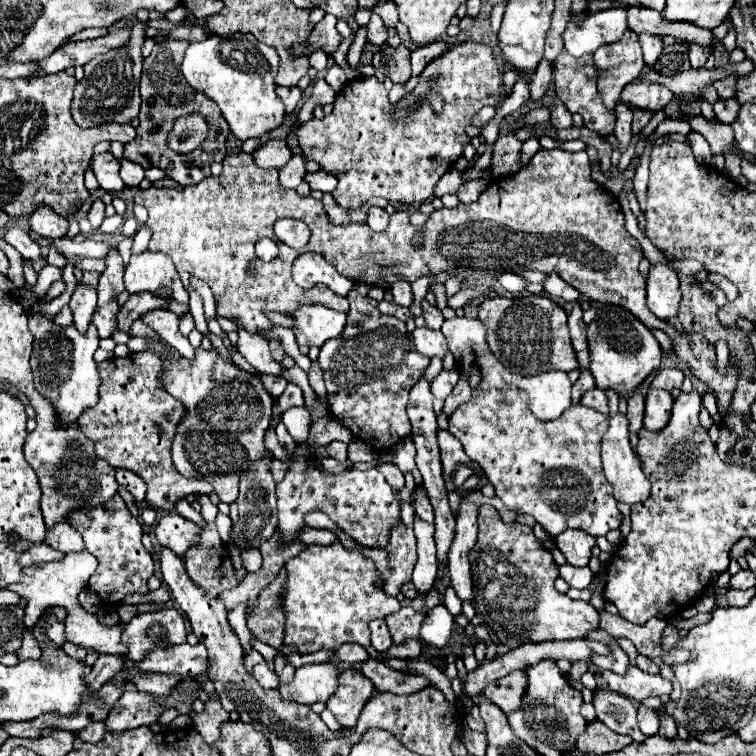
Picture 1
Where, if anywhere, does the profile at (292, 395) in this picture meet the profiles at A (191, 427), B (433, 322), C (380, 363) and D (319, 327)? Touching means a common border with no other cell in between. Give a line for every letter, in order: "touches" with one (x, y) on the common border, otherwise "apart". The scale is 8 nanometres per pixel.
A: touches (270, 416)
B: apart
C: apart
D: apart

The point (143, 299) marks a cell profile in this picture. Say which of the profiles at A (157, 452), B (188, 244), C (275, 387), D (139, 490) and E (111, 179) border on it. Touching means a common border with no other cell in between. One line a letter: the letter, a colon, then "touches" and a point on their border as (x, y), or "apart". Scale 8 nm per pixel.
A: apart
B: apart
C: apart
D: apart
E: apart

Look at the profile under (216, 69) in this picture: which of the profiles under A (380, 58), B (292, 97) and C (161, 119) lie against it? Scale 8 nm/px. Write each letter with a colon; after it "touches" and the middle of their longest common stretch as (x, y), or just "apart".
A: apart
B: touches (281, 100)
C: touches (203, 92)

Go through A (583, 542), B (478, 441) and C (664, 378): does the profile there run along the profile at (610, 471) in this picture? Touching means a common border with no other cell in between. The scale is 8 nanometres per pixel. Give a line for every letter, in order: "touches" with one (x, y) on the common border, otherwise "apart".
A: apart
B: touches (602, 465)
C: apart

